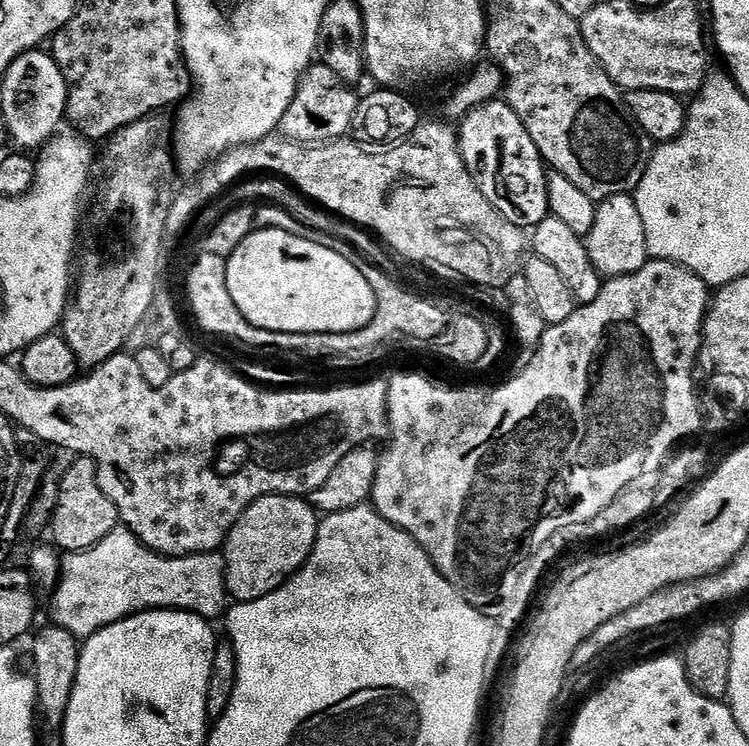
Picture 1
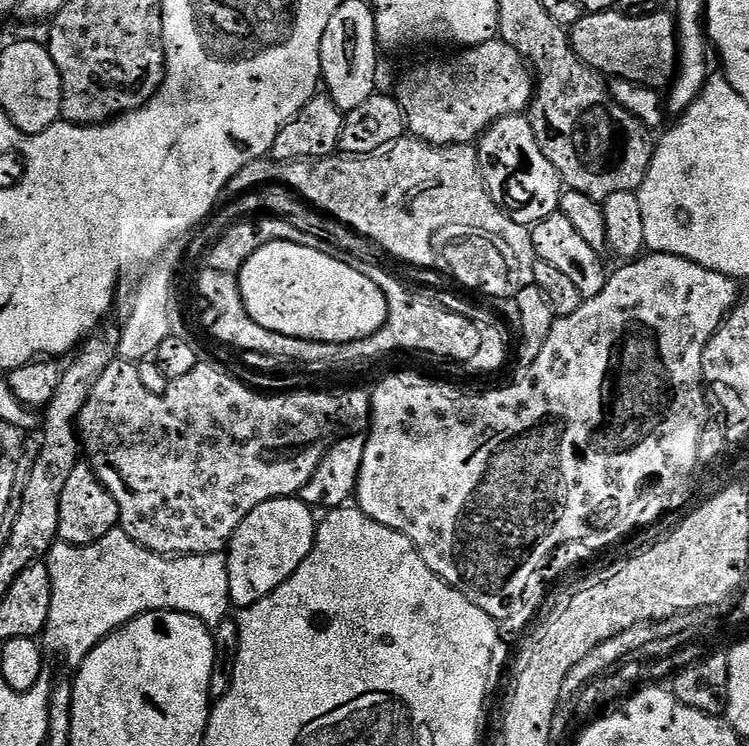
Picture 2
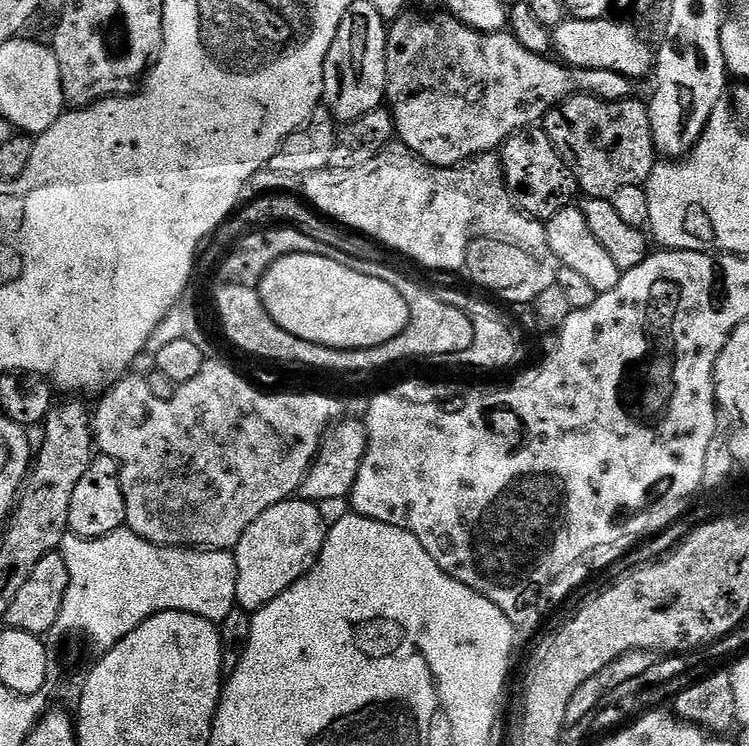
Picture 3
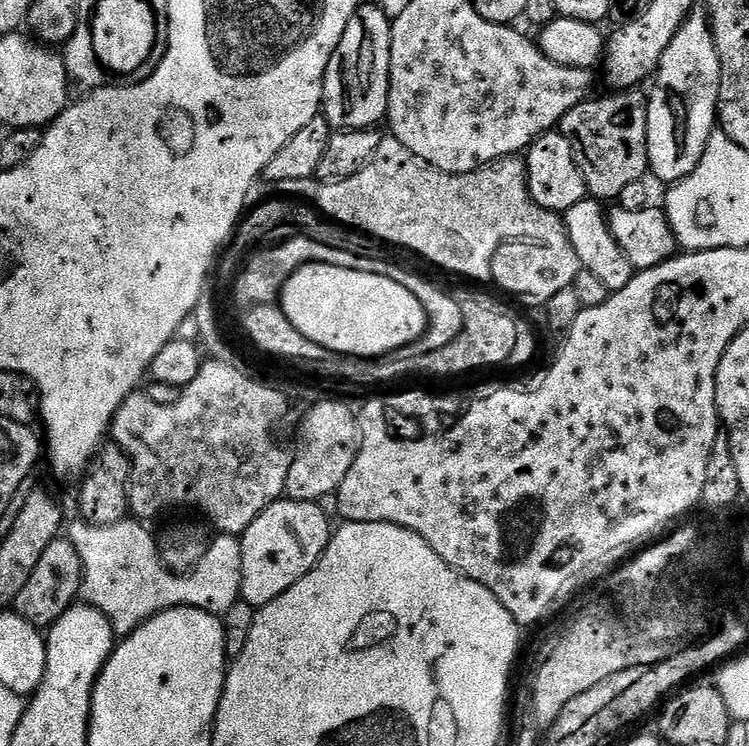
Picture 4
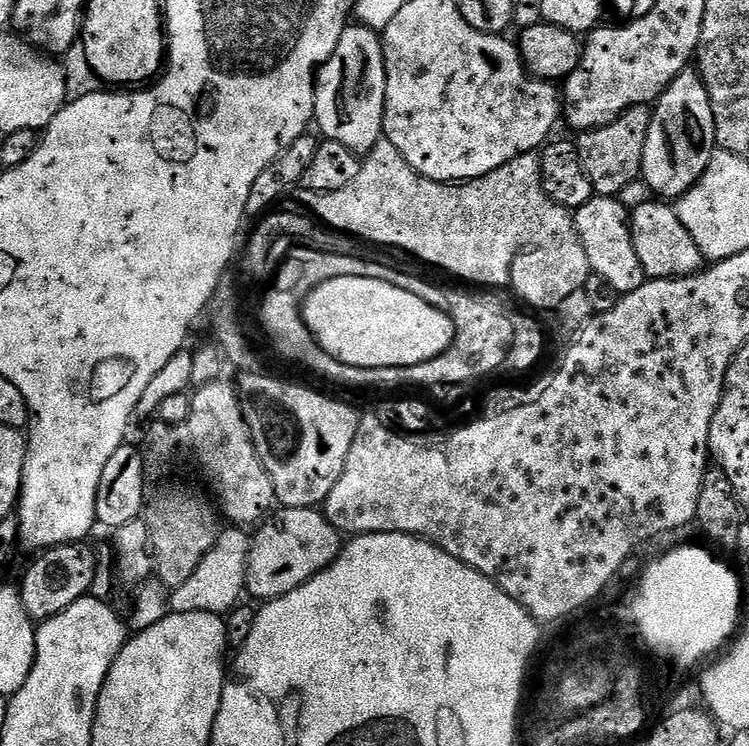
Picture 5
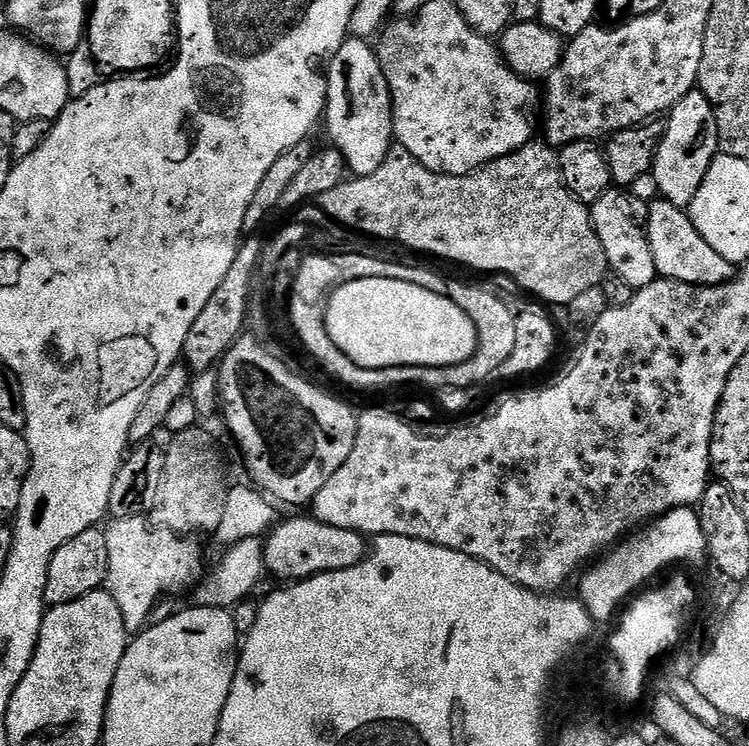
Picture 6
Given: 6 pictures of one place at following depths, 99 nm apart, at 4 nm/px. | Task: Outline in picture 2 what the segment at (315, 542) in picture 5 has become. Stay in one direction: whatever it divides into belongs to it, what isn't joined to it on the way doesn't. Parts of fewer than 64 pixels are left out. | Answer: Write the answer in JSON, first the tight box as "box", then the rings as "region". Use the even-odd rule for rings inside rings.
{"box":[228,496,317,609],"region":[[[283,496],[277,500],[262,502],[246,518],[242,526],[234,530],[228,543],[228,573],[230,574],[230,598],[237,609],[249,608],[254,602],[262,602],[266,594],[278,590],[310,554],[316,541],[317,517],[313,509],[299,498]]]}

